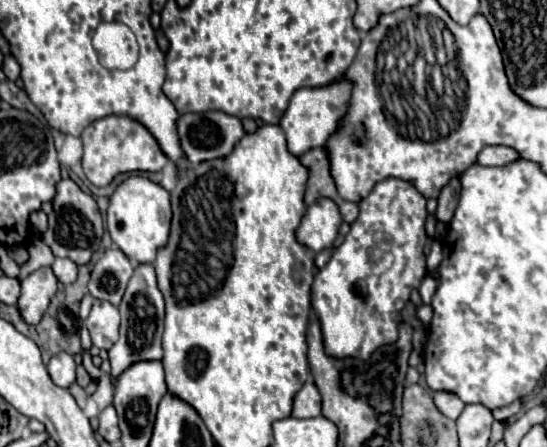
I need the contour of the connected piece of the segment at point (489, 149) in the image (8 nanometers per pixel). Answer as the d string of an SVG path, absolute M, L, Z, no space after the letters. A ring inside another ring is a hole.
M485 146L477 156L477 164L481 164L481 166L505 166L517 158L519 158L519 154L509 146Z

